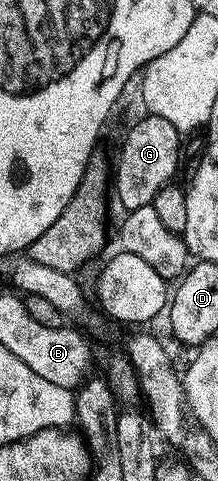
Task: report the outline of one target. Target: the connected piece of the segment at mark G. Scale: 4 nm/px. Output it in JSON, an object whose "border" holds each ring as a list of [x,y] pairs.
{"border":[[[144,114],[144,119],[139,119],[127,131],[127,136],[123,139],[123,148],[119,151],[119,164],[116,162],[113,167],[113,195],[119,198],[119,203],[123,206],[124,212],[142,207],[150,207],[153,197],[165,186],[176,178],[179,170],[179,152],[181,150],[181,133],[165,117]]]}

